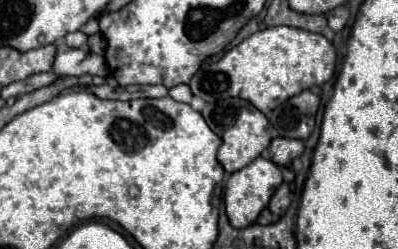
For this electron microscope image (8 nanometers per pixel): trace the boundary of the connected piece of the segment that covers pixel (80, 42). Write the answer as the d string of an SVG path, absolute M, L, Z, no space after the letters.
M72 32L72 34L68 34L66 38L66 44L70 46L70 48L86 48L86 40L88 40L88 36L84 34L84 32Z

